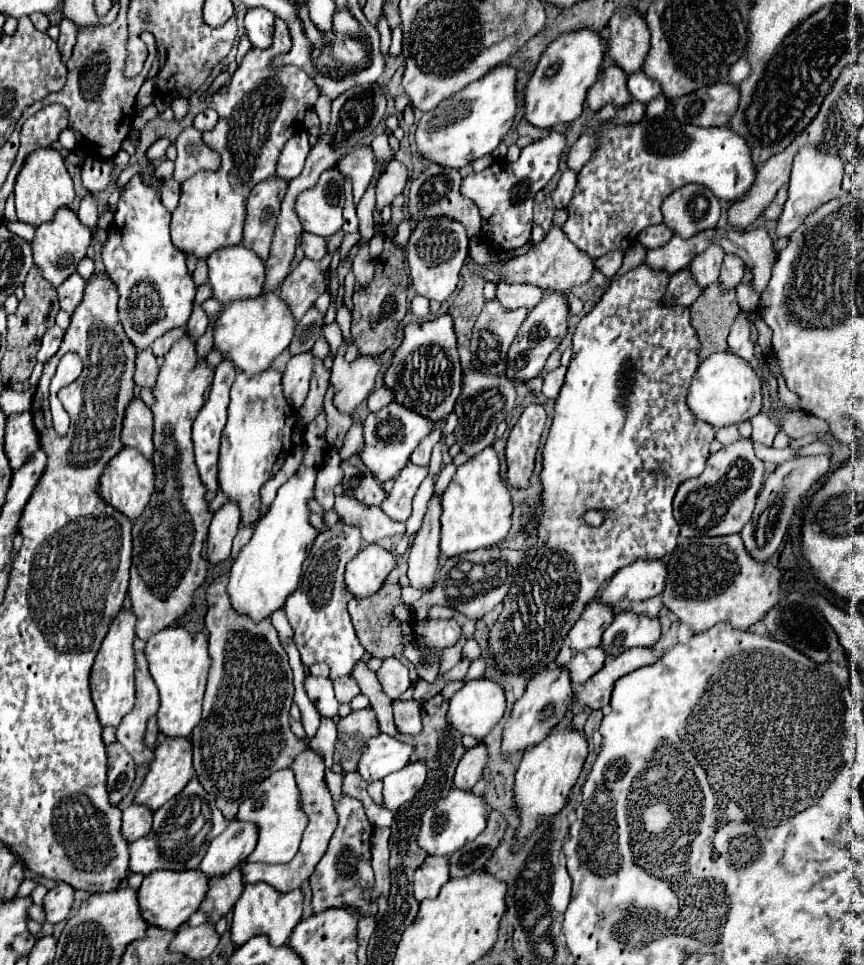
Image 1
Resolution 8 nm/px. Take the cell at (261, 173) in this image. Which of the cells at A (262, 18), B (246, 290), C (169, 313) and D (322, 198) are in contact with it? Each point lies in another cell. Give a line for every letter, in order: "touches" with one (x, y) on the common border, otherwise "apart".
A: touches (271, 38)
B: touches (222, 247)
C: touches (171, 238)
D: apart

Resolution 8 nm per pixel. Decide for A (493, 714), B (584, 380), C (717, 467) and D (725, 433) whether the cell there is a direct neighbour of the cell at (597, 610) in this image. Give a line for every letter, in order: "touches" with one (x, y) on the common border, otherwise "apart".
A: apart
B: touches (580, 615)
C: apart
D: apart

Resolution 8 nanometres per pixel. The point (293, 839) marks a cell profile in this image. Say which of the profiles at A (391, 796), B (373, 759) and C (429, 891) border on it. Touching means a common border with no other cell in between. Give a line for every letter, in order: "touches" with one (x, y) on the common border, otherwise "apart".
A: apart
B: apart
C: apart

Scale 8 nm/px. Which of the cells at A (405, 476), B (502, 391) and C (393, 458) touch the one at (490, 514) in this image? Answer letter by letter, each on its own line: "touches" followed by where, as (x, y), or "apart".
A: apart
B: touches (481, 450)
C: apart

